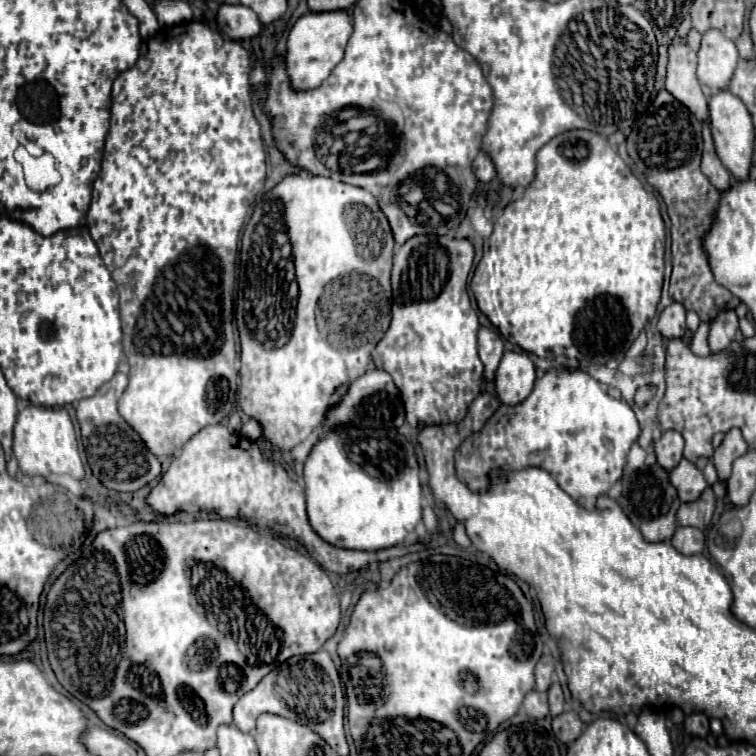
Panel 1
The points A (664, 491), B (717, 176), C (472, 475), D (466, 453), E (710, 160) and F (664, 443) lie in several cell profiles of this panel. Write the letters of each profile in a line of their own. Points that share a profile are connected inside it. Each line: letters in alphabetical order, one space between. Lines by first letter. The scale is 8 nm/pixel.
A
B E
C D
F

